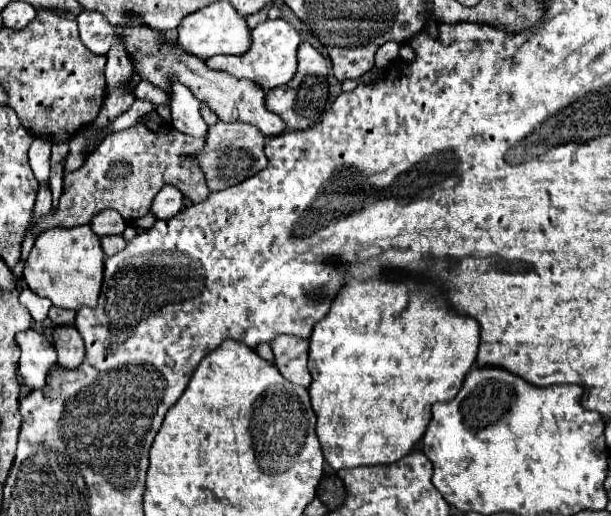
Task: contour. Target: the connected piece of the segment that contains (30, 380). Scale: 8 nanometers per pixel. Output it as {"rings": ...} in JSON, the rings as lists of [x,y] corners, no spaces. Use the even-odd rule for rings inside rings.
{"rings":[[[32,328],[20,332],[16,342],[22,350],[18,362],[18,374],[22,378],[22,384],[28,390],[42,390],[50,370],[56,366],[54,346],[46,340],[44,334]]]}

